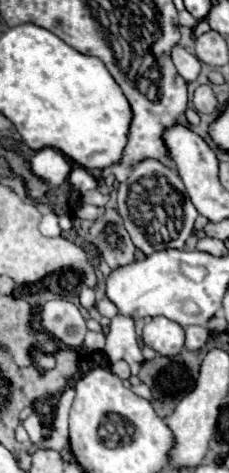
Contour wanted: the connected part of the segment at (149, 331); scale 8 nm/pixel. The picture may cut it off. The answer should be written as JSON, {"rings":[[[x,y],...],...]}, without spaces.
{"rings":[[[158,316],[146,320],[142,340],[160,356],[174,358],[174,354],[180,354],[184,348],[184,330],[180,324]]]}

